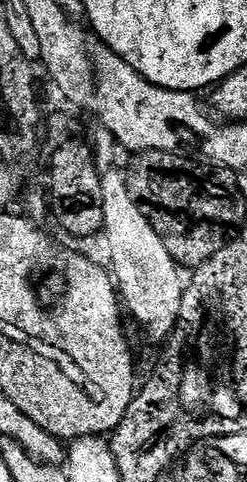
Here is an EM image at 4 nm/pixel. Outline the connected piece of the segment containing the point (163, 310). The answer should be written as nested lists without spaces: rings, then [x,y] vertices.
[[[100,125],[95,129],[93,146],[97,173],[101,177],[102,234],[107,235],[107,247],[111,250],[110,270],[129,315],[131,310],[132,317],[147,330],[149,338],[167,341],[179,325],[185,279],[179,276],[176,256],[165,249],[166,242],[161,241],[151,220],[145,217],[137,201],[129,197],[127,167],[132,161],[132,152],[118,146],[109,129]]]

